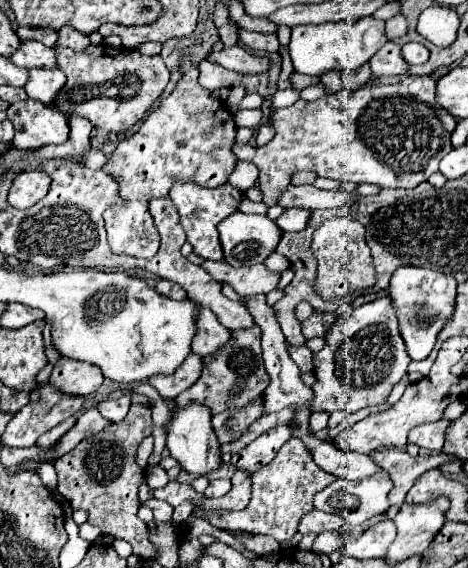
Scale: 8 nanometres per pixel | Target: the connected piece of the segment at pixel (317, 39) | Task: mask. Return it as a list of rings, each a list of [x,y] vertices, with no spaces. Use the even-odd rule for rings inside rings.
[[[365,16],[357,22],[333,22],[333,24],[317,24],[317,26],[295,26],[289,42],[289,56],[295,72],[321,76],[329,70],[357,70],[367,64],[369,58],[381,50],[387,42],[385,22],[375,20],[373,16]]]

